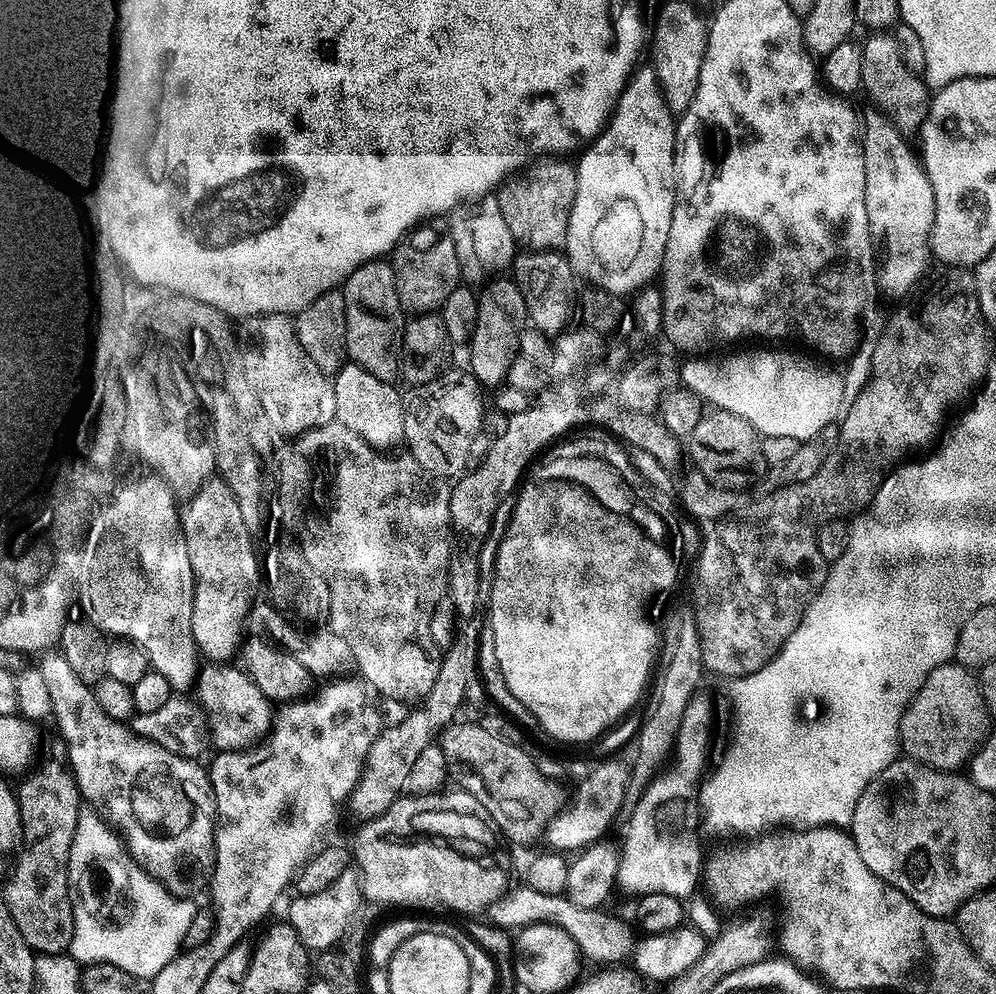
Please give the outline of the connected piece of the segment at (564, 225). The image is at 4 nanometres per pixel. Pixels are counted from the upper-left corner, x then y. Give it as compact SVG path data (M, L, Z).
M540 158L529 163L519 174L504 181L494 199L506 218L510 234L521 241L528 240L532 232L531 247L536 250L556 250L564 243L568 228L568 210L576 192L576 169L564 158Z

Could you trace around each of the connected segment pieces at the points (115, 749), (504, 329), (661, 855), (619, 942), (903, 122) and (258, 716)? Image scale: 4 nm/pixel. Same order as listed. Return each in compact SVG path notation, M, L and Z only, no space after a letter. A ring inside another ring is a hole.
M95 691L86 694L82 702L54 702L52 703L51 719L56 720L56 728L60 731L60 736L64 739L64 744L68 747L67 767L72 776L76 779L76 785L80 787L80 795L97 813L102 814L103 819L122 837L124 847L128 849L132 861L155 878L171 896L177 898L195 897L195 892L200 892L209 887L212 879L212 871L216 869L216 799L212 796L212 783L208 777L205 765L187 756L179 756L162 746L155 744L152 740L146 739L139 732L133 730L127 723L110 718L102 706L98 706L98 698Z
M496 278L479 289L476 301L476 325L472 331L472 338L467 345L468 364L476 383L485 389L496 390L508 379L510 362L518 355L518 327L512 321L512 312L508 304L517 303L518 293L516 285L511 279Z
M668 774L659 775L659 783L651 783L637 799L634 814L626 818L628 829L624 832L624 845L619 845L620 865L616 875L619 891L629 892L632 898L661 892L674 894L679 900L687 901L688 895L702 880L702 861L697 857L696 837L692 832L695 823L692 804L683 804L677 789L672 789L672 780Z
M527 884L509 889L502 899L488 909L488 918L491 923L509 930L519 930L534 924L558 925L574 938L581 955L587 961L590 959L602 966L612 966L625 961L622 960L624 958L629 959L636 945L635 931L629 921L626 923L616 916L604 913L600 908L574 906L567 895L541 894Z
M872 34L862 44L862 92L869 96L877 112L883 114L901 134L919 133L930 103L930 89L917 73L910 71L898 54L898 42L892 34Z
M208 662L201 667L194 685L194 692L200 695L199 703L208 713L210 725L210 740L217 749L226 752L239 752L247 750L260 743L268 735L274 719L274 704L258 690L258 686L248 677L248 673L239 667L231 668L228 662Z

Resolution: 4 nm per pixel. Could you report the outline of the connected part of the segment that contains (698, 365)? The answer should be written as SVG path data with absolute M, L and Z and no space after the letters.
M744 352L741 356L726 357L721 364L712 360L716 358L688 358L685 364L683 361L679 365L680 380L683 387L689 388L705 405L721 412L738 414L738 418L746 418L746 422L750 422L761 437L785 435L803 442L819 436L826 425L837 419L845 403L843 378L834 369L827 368L832 366L808 356L799 356L796 352Z

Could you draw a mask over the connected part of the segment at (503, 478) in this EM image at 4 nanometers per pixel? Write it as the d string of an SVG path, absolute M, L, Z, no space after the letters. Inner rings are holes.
M527 408L520 414L508 416L506 422L508 425L489 446L488 453L480 460L480 465L464 477L461 475L455 481L457 484L453 486L452 492L447 493L448 519L455 535L456 532L460 536L486 535L492 528L492 515L495 514L500 499L512 487L515 489L521 483L520 475L523 474L524 467L535 458L536 451L572 428L568 420L560 420L560 412L552 412L552 408L544 408L544 412L532 412Z

